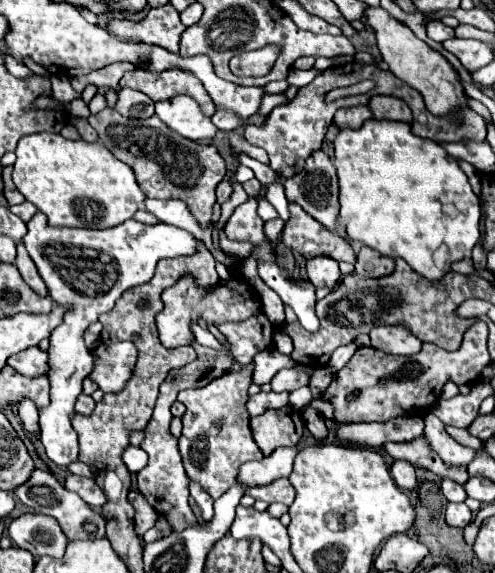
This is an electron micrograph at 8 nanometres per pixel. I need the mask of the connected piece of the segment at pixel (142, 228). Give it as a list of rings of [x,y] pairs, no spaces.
[[[37,212],[27,222],[27,234],[23,244],[33,258],[41,278],[49,288],[49,296],[57,304],[67,304],[69,312],[59,328],[49,338],[49,370],[51,404],[39,408],[41,442],[47,456],[59,464],[71,464],[79,460],[79,444],[71,426],[71,414],[77,396],[81,394],[83,380],[93,370],[93,356],[83,344],[83,328],[93,324],[99,314],[109,312],[115,300],[131,286],[145,284],[155,274],[155,266],[163,258],[179,258],[197,254],[197,240],[187,230],[171,224],[147,226],[137,220],[127,220],[121,226],[107,230],[87,228],[55,228],[49,226],[47,216]]]

